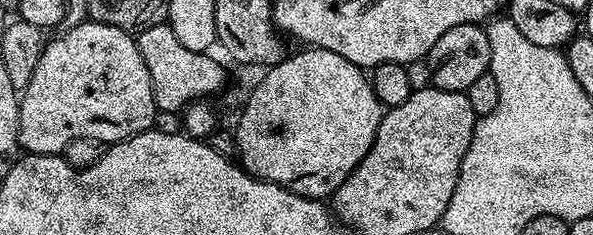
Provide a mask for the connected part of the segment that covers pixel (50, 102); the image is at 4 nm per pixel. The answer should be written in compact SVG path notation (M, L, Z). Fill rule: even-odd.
M88 19L76 27L59 32L59 34L55 41L47 40L45 42L42 54L40 55L40 63L36 63L36 71L32 75L28 87L21 90L20 93L18 144L26 153L52 153L58 155L63 152L62 148L65 145L70 145L73 141L82 141L85 137L90 141L106 141L105 143L124 141L127 137L135 137L138 133L146 132L147 129L155 124L154 116L156 116L156 110L154 108L154 96L150 86L148 67L144 67L144 55L140 55L137 40L127 30Z

